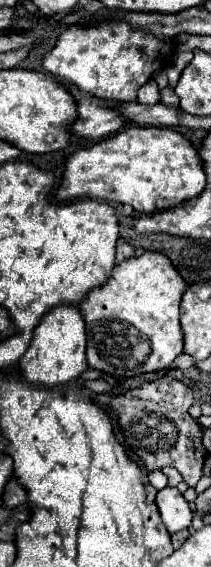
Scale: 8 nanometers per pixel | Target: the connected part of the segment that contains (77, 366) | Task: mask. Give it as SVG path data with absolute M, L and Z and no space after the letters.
M59 304L43 314L39 324L33 330L33 340L25 354L19 360L19 368L23 378L31 384L41 386L57 386L69 382L87 368L85 364L85 320L77 306Z

